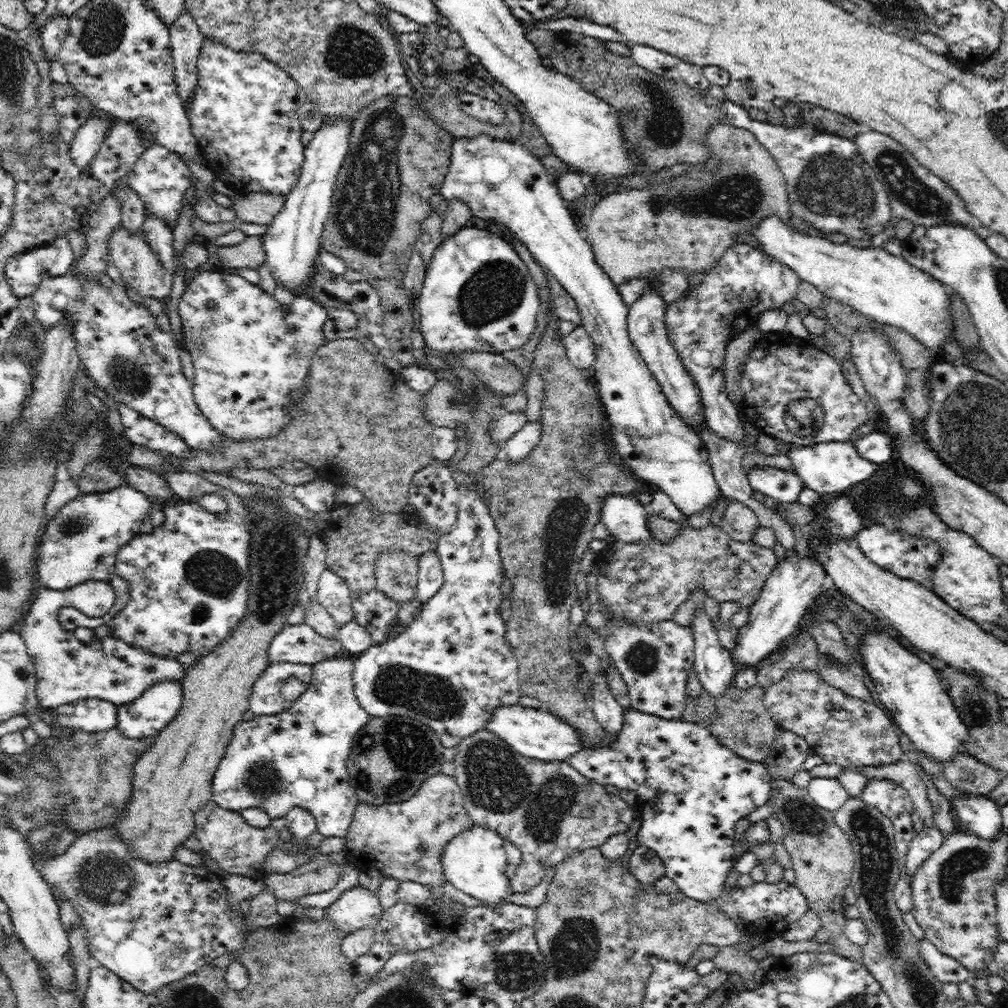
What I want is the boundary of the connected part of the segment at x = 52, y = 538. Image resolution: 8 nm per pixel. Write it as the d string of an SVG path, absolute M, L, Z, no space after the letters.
M120 486L101 493L80 493L67 502L45 526L36 558L37 579L43 587L52 590L71 589L86 581L106 581L115 589L116 600L102 617L88 617L74 607L60 608L58 620L64 629L73 631L86 627L95 629L106 625L130 600L130 585L114 574L114 564L119 550L124 548L139 531L144 518L152 511L152 503L144 493L128 486Z

